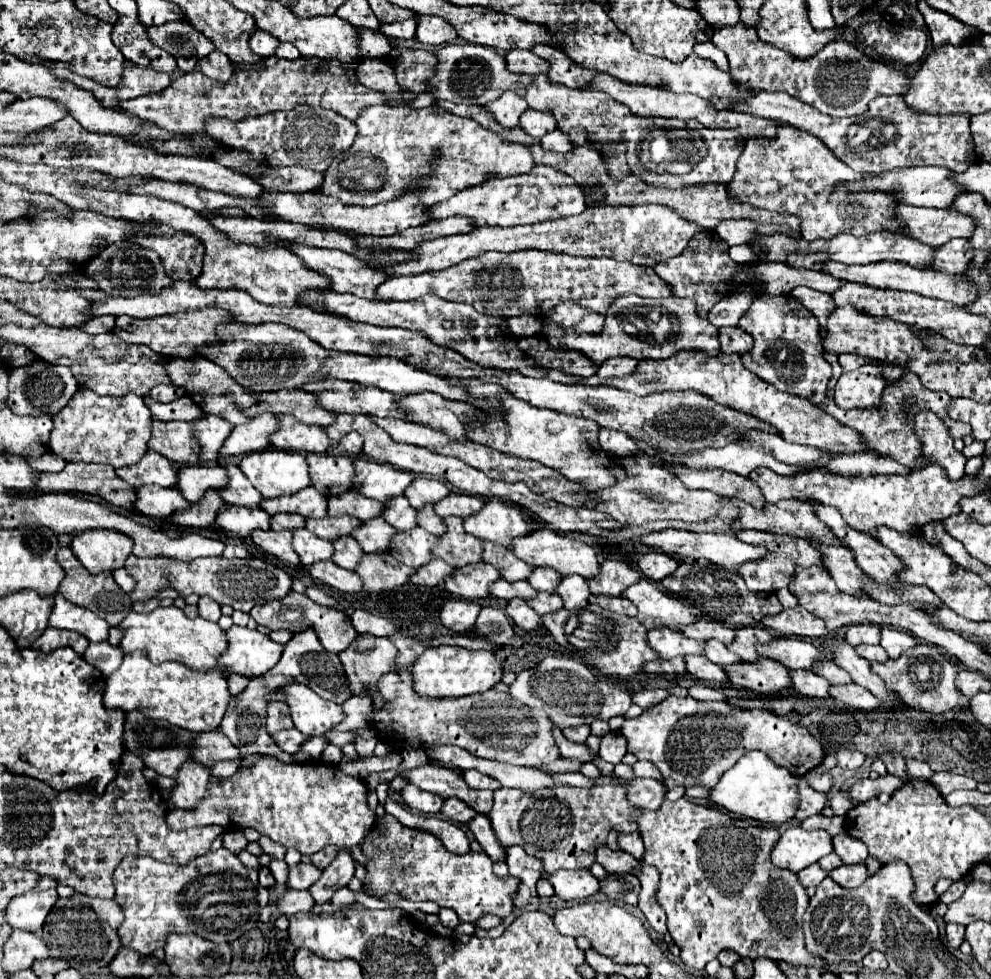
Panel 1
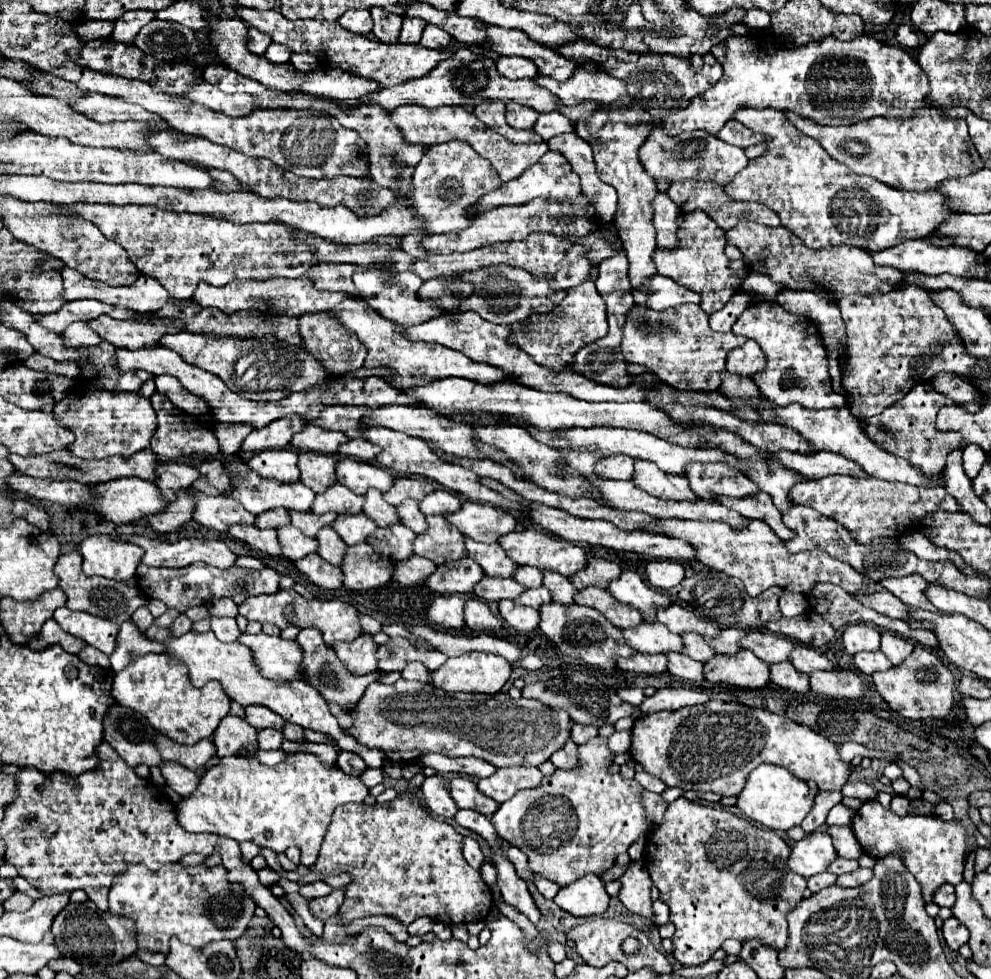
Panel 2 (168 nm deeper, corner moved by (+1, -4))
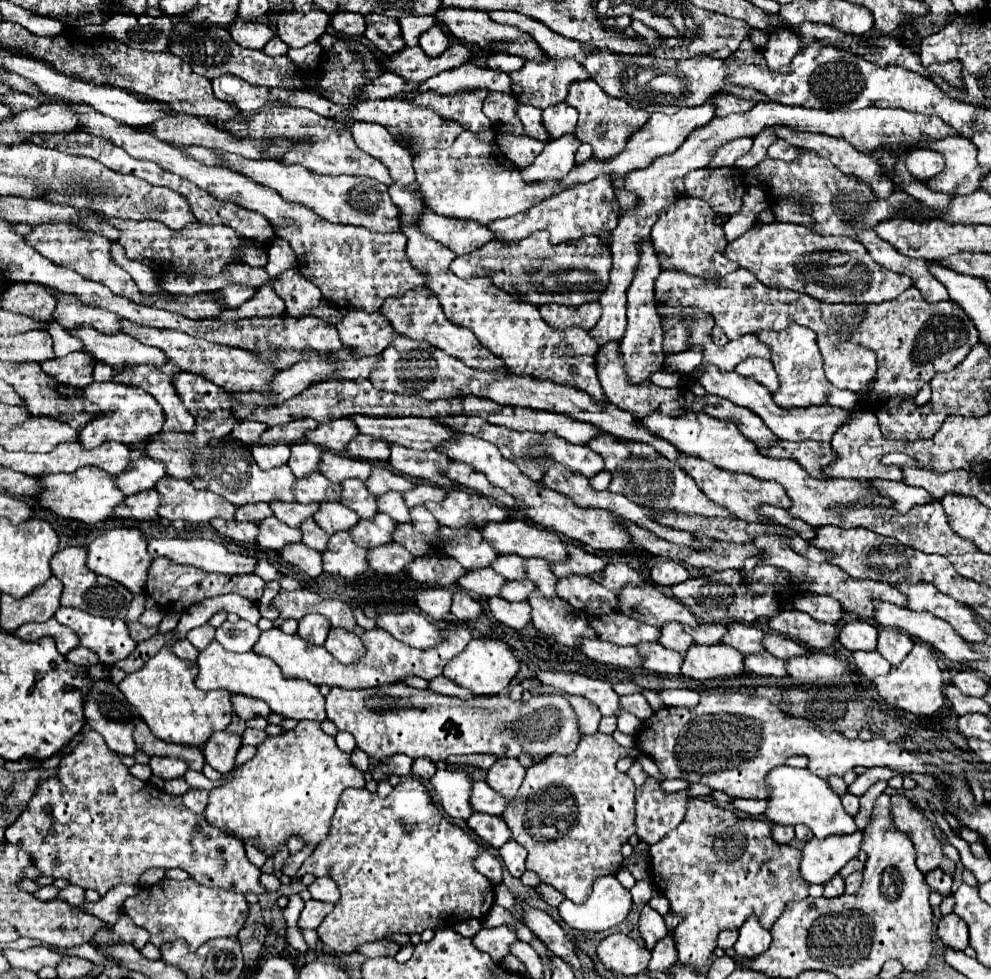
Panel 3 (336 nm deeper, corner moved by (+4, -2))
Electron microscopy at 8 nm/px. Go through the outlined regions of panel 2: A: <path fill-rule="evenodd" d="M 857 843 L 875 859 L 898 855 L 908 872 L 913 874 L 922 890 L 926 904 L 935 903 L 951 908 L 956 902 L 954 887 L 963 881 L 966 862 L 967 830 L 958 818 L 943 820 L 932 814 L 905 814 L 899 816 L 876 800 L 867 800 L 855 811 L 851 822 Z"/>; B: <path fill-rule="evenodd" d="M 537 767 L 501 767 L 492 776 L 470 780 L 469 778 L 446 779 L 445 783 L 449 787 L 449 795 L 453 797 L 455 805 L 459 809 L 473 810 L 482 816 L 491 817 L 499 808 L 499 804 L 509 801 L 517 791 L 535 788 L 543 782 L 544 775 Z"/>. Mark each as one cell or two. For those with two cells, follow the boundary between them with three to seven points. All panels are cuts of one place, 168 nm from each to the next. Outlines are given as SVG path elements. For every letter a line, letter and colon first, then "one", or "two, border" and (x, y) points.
A: two, border (953, 887), (949, 883), (943, 884), (932, 895), (933, 902)
B: two, border (475, 780), (476, 787), (482, 793), (499, 803)

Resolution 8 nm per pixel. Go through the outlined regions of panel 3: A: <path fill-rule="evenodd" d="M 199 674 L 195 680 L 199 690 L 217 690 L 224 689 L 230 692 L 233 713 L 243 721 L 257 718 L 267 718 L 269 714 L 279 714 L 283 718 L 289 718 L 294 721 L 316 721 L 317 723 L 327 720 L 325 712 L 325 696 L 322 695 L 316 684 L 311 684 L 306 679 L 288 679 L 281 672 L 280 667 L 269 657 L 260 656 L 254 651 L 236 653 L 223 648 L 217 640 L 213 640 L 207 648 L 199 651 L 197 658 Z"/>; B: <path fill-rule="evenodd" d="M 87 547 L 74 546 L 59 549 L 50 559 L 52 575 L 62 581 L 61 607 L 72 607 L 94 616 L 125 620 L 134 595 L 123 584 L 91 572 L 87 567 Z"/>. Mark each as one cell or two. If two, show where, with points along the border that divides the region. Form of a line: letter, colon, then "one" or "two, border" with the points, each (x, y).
A: two, border (231, 695), (240, 693), (257, 697), (269, 707), (271, 712)
B: one

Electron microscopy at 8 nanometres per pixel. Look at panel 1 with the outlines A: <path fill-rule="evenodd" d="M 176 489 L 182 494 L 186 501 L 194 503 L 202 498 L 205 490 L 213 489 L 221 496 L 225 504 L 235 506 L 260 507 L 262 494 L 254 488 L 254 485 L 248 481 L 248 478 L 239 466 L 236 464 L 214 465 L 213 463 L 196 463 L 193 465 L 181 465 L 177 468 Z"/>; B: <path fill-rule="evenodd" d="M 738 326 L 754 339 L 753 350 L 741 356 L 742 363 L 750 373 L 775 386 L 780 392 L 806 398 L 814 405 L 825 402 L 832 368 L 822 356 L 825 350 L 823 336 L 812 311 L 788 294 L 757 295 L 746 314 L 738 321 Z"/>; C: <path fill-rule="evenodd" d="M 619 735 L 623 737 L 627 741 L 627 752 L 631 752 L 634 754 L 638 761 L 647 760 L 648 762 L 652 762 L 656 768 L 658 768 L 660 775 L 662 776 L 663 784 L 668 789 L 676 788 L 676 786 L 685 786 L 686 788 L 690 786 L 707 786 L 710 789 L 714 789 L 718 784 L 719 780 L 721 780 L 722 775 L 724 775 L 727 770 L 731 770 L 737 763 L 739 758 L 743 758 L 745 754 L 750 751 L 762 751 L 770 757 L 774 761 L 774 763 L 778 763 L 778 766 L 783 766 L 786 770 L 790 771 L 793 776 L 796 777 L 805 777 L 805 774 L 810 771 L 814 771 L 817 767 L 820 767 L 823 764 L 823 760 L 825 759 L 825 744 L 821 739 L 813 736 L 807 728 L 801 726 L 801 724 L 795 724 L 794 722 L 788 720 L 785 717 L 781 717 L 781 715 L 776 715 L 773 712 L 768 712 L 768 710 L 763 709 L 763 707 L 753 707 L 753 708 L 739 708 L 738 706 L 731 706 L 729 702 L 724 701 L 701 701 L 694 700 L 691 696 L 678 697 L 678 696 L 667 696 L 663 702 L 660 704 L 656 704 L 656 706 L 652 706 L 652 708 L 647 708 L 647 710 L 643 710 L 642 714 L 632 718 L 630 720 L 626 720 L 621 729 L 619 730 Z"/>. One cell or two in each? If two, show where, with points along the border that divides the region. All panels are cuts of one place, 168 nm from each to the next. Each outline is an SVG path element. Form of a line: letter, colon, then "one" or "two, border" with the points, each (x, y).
A: two, border (222, 467), (225, 469), (226, 483), (216, 490)
B: one
C: one

